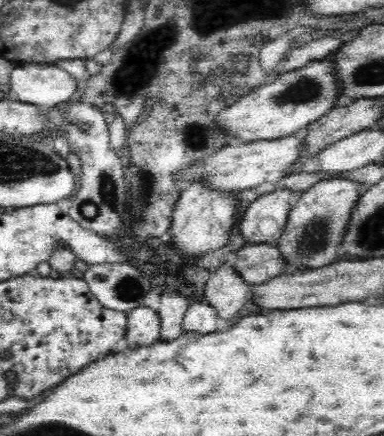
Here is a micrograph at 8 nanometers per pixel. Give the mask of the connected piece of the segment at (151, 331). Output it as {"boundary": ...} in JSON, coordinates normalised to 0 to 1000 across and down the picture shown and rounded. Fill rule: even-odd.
{"boundary":[[[370,702],[331,718],[331,755],[323,791],[336,798],[391,794],[414,780],[419,743],[411,720],[388,704]]]}

